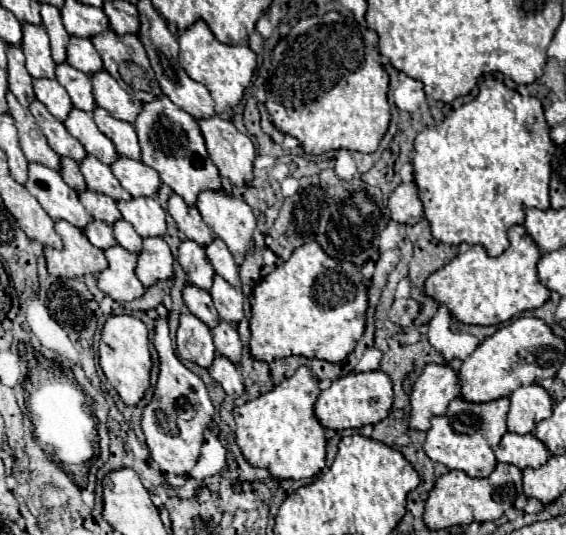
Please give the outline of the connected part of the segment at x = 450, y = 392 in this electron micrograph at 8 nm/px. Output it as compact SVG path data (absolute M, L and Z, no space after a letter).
M426 364L414 384L410 402L410 428L428 430L434 416L442 416L448 404L460 394L458 372L446 364Z

